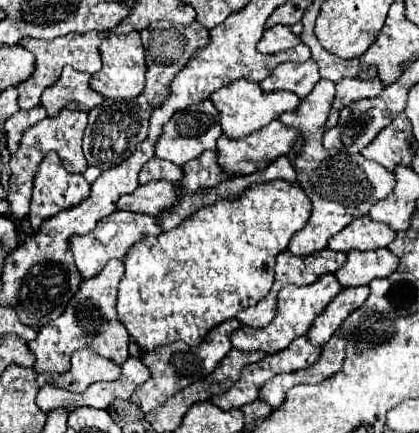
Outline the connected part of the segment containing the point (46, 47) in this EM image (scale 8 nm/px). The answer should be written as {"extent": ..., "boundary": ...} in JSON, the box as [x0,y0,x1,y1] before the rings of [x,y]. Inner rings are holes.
{"extent":[18,31,110,109],"boundary":[[[90,31],[90,33],[68,33],[64,37],[56,37],[52,41],[42,41],[42,39],[32,39],[32,37],[24,37],[18,45],[28,49],[34,57],[36,57],[36,67],[34,73],[18,83],[18,107],[20,109],[32,109],[40,103],[40,95],[46,87],[54,85],[62,73],[64,65],[72,65],[78,71],[84,73],[96,73],[100,69],[100,53],[98,53],[98,45],[104,37],[108,37],[110,33],[98,33],[98,31]]]}

